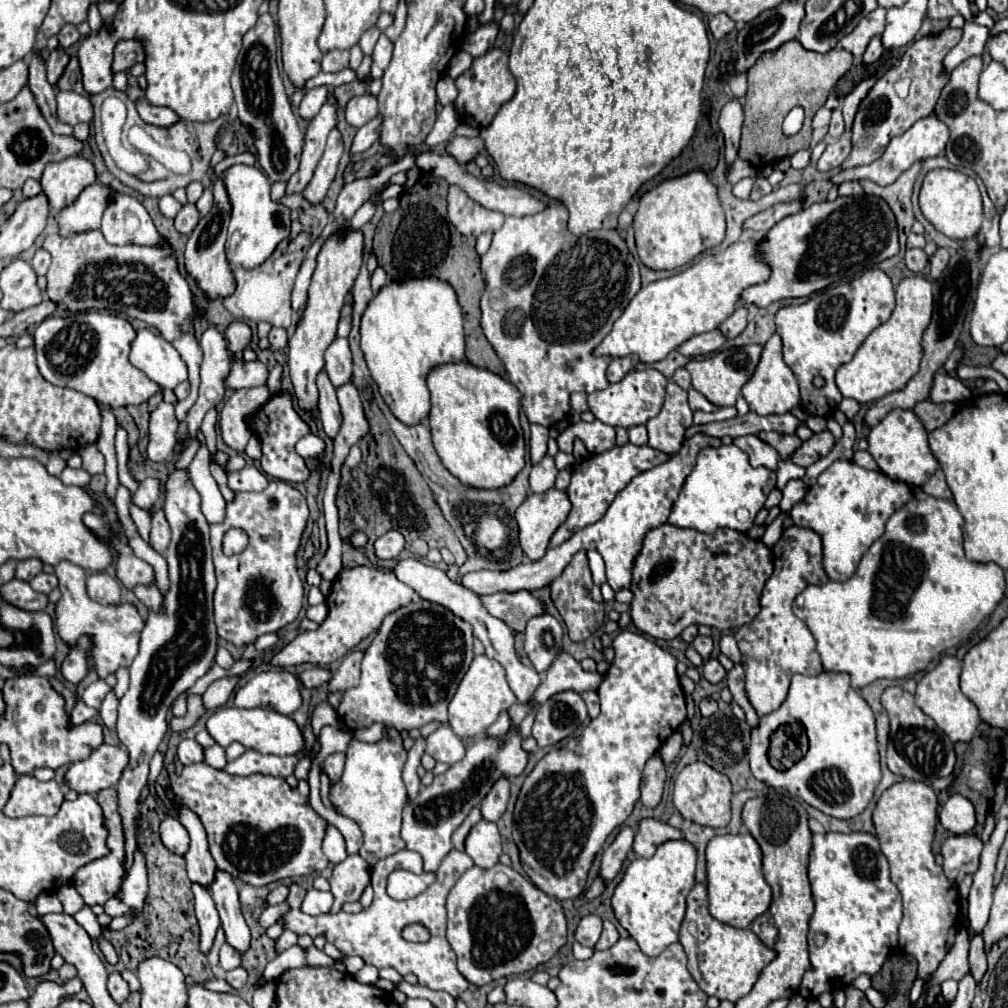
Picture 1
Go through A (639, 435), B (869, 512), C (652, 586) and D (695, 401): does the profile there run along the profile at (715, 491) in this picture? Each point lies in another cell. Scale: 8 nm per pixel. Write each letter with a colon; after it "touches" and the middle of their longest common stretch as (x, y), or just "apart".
A: apart
B: apart
C: touches (705, 532)
D: apart

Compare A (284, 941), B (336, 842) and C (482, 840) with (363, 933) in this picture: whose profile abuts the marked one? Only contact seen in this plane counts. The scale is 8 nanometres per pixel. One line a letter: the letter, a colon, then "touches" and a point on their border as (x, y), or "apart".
A: touches (292, 931)
B: apart
C: touches (470, 857)

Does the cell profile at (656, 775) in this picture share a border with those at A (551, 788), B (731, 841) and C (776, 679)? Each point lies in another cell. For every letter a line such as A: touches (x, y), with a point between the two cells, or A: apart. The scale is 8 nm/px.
A: touches (642, 773)
B: apart
C: apart

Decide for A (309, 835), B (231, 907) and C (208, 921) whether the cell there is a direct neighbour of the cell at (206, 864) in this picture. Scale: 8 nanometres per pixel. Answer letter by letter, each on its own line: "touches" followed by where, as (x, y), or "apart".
A: touches (205, 833)
B: touches (214, 878)
C: touches (201, 885)

